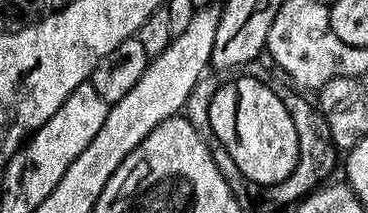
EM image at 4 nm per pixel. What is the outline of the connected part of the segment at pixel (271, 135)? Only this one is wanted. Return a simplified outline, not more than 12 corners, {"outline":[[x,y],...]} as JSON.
{"outline":[[265,79],[211,98],[212,130],[254,186],[297,164],[293,115]]}

